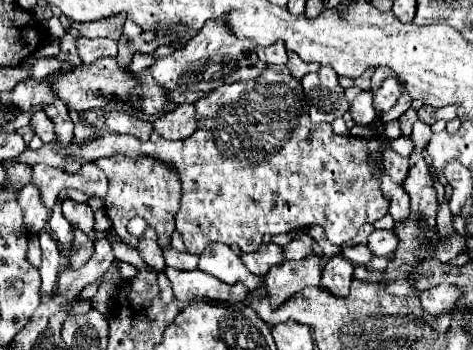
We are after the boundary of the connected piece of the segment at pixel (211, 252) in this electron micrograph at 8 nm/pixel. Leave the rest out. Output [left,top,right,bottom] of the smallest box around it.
[199,243,263,291]

